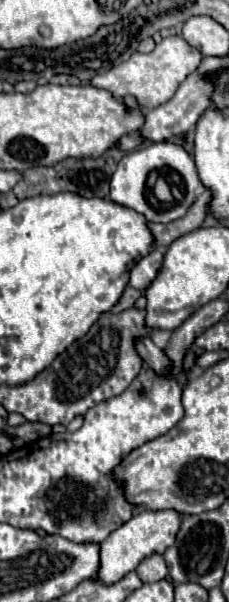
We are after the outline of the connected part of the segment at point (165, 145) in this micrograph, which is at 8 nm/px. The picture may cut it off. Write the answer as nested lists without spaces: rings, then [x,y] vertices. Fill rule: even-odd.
[[[152,142],[152,144],[140,148],[136,152],[132,152],[132,154],[126,154],[118,162],[118,168],[116,168],[116,172],[112,174],[112,180],[110,180],[110,200],[116,202],[116,204],[122,204],[126,208],[132,208],[132,210],[136,210],[140,214],[144,214],[148,222],[172,222],[176,218],[182,218],[186,214],[186,210],[192,206],[192,202],[196,198],[196,188],[198,186],[200,186],[200,178],[198,178],[194,160],[190,158],[190,154],[180,144],[174,144],[174,142]],[[160,168],[172,168],[172,170],[180,172],[182,178],[184,178],[184,194],[168,210],[152,208],[150,204],[146,204],[146,194],[140,194],[142,190],[146,190],[148,174],[152,170],[160,170]]]

